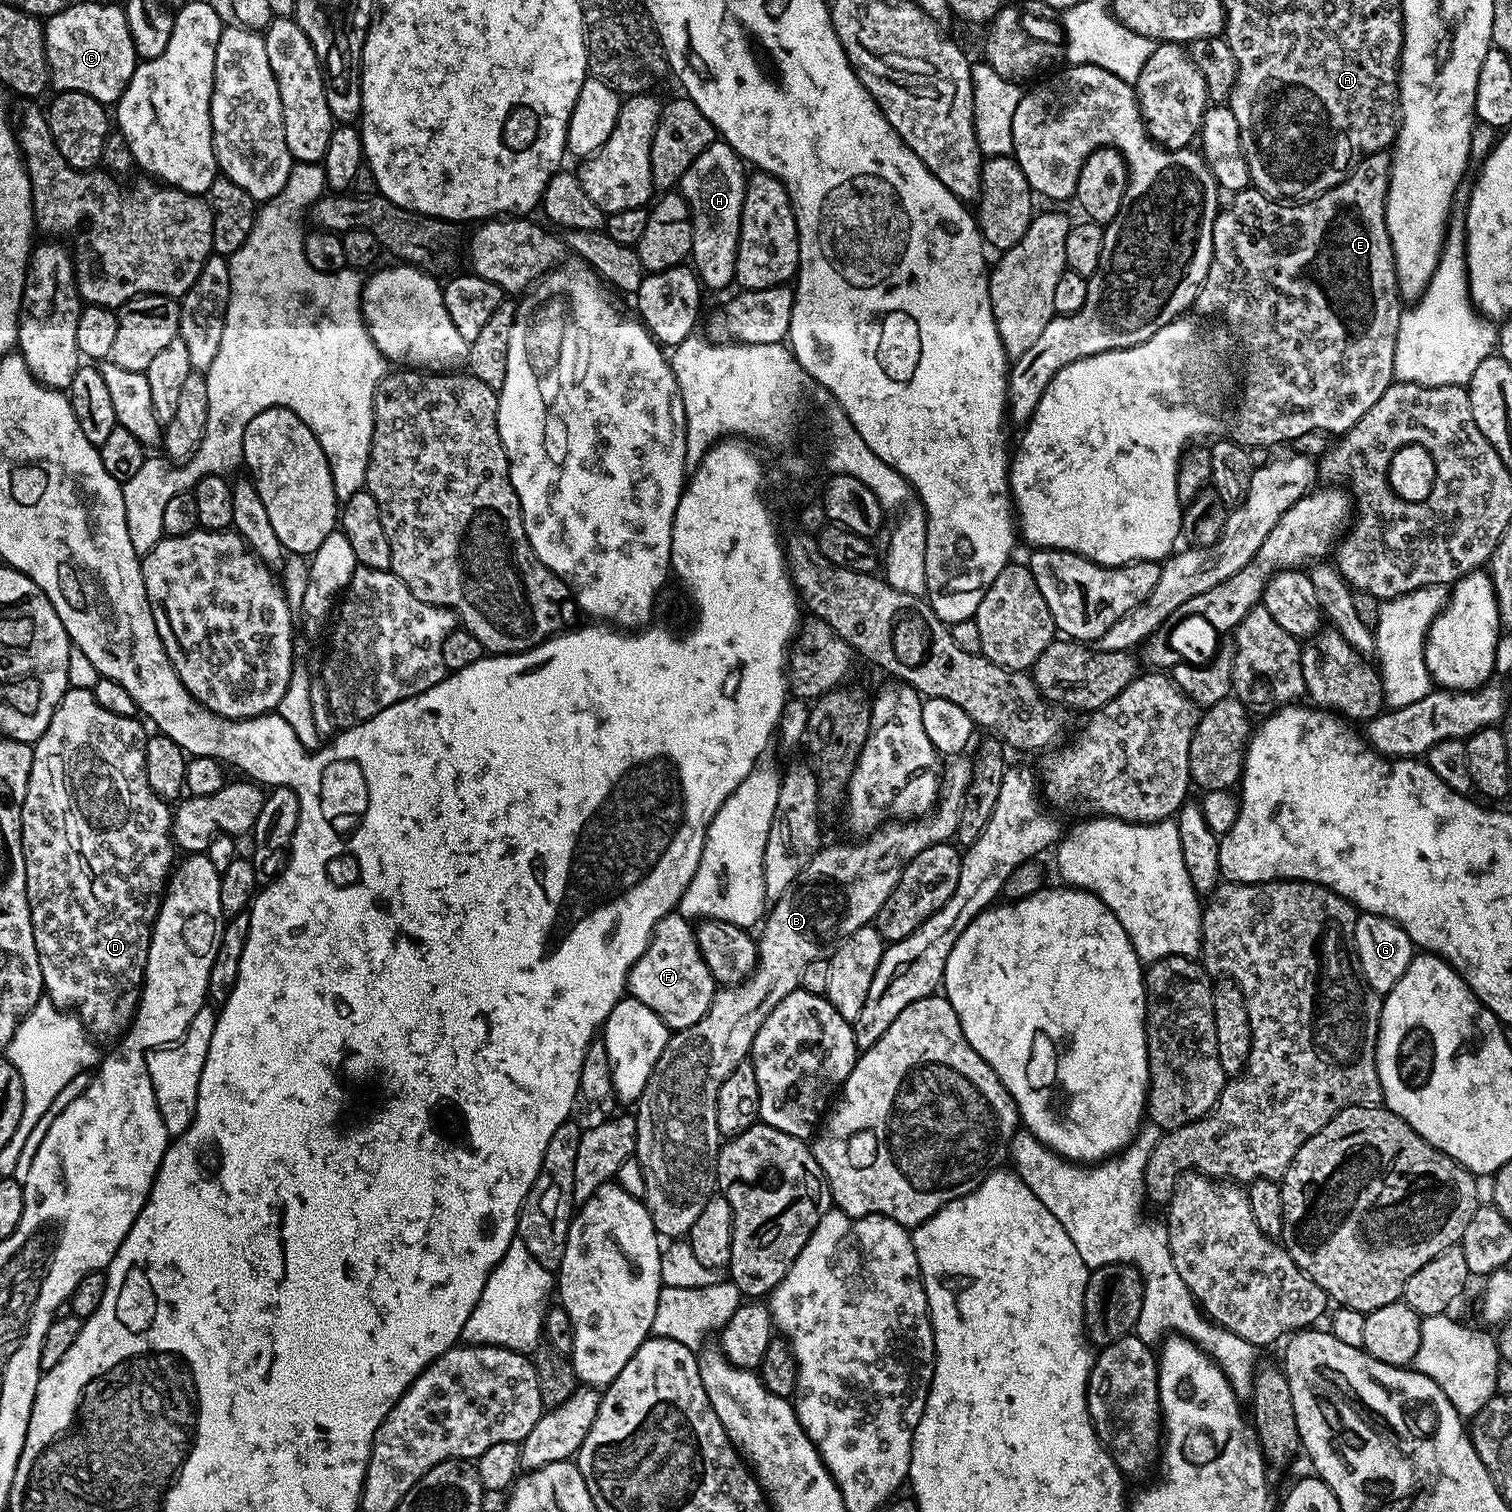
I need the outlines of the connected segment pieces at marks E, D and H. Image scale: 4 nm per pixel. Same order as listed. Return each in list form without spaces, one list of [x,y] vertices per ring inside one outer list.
[[[1375,152],[1359,160],[1342,183],[1326,190],[1321,196],[1314,197],[1313,200],[1281,202],[1249,186],[1243,192],[1235,193],[1231,206],[1217,211],[1212,231],[1210,270],[1200,287],[1200,293],[1196,296],[1194,308],[1195,311],[1200,311],[1201,313],[1197,313],[1204,318],[1221,316],[1235,343],[1239,347],[1240,344],[1244,347],[1244,393],[1240,396],[1240,405],[1237,406],[1236,417],[1232,420],[1230,436],[1245,448],[1272,448],[1275,444],[1284,444],[1287,440],[1296,440],[1299,436],[1310,435],[1311,432],[1349,432],[1358,422],[1358,418],[1362,418],[1362,414],[1366,414],[1366,410],[1370,410],[1370,406],[1374,406],[1374,402],[1378,402],[1378,398],[1382,398],[1382,394],[1394,383],[1394,346],[1400,325],[1402,297],[1400,287],[1396,284],[1396,263],[1390,234],[1386,230],[1389,167],[1389,153]]]
[[[69,687],[58,702],[50,718],[50,726],[41,734],[32,749],[32,769],[26,786],[26,798],[20,811],[20,833],[22,850],[26,858],[26,894],[30,902],[30,918],[34,926],[34,942],[38,950],[38,962],[42,966],[42,978],[47,999],[57,1008],[71,1010],[79,1016],[84,1027],[93,1037],[112,1036],[119,1038],[132,1025],[132,1016],[140,1004],[140,992],[144,988],[144,967],[150,950],[152,928],[156,924],[156,915],[160,913],[160,902],[166,891],[166,881],[174,868],[174,845],[172,841],[173,809],[169,801],[164,800],[154,790],[146,778],[146,750],[144,741],[146,731],[139,719],[131,716],[119,716],[104,709],[96,701],[93,689]]]
[[[717,142],[694,158],[690,170],[682,174],[678,185],[692,221],[690,264],[705,289],[724,288],[736,279],[736,255],[746,183],[744,168],[745,161],[731,146]]]

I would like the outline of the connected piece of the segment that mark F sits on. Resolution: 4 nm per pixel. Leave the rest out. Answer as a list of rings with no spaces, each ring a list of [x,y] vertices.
[[[673,910],[656,923],[646,950],[628,972],[627,991],[631,999],[642,1002],[642,1006],[650,1006],[669,1030],[689,1028],[701,1020],[718,985],[702,958],[696,930],[689,917]]]

